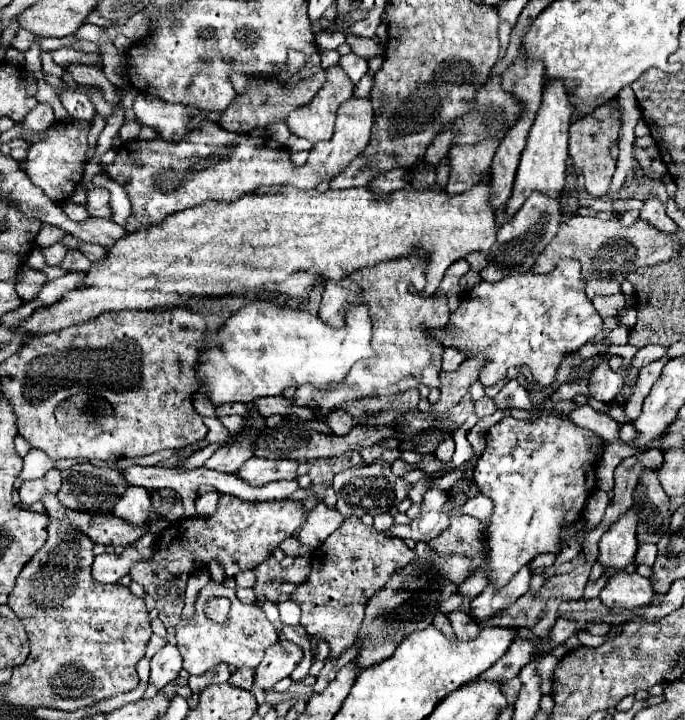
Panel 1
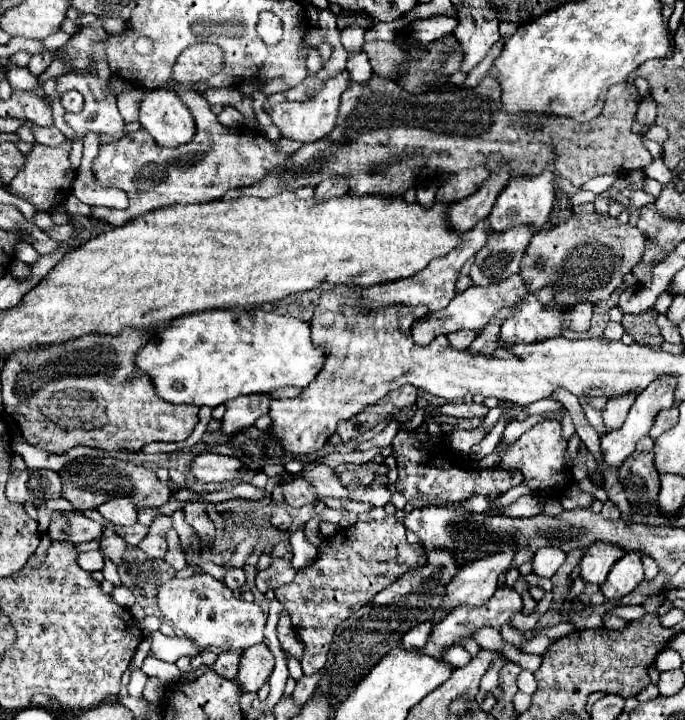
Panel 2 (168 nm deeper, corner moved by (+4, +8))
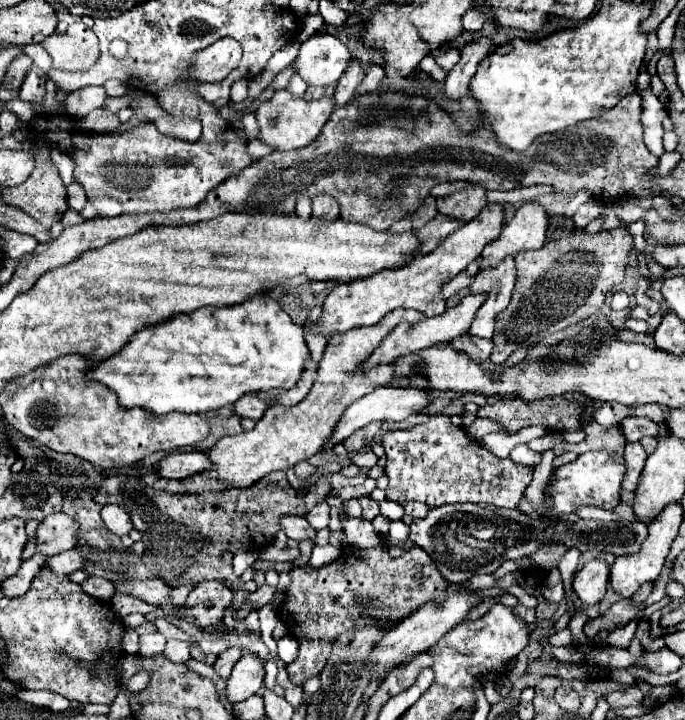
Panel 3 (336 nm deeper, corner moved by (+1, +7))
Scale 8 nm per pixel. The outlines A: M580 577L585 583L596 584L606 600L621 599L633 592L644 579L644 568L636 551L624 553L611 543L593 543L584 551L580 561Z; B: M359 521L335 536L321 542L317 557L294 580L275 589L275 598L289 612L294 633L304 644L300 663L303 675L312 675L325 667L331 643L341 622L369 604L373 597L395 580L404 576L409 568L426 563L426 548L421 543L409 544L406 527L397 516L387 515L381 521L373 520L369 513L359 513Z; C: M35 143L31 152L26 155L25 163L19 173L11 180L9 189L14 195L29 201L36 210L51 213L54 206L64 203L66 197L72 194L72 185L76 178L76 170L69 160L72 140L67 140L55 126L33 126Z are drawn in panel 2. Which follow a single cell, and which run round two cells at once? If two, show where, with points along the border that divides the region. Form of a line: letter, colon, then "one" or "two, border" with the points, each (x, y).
A: two, border (624, 553), (610, 567), (604, 581), (598, 585)
B: one
C: two, border (66, 139), (56, 145), (35, 142)

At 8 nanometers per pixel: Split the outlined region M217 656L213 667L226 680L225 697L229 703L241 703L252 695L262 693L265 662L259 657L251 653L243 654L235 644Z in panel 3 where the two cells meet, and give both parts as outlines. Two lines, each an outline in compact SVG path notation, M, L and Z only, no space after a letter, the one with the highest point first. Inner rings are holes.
M232 644L229 649L217 656L216 663L213 664L214 670L222 679L227 680L234 665L242 658L243 652L238 646Z
M251 653L243 654L226 680L227 701L231 704L246 701L250 696L262 693L265 681L265 662Z

